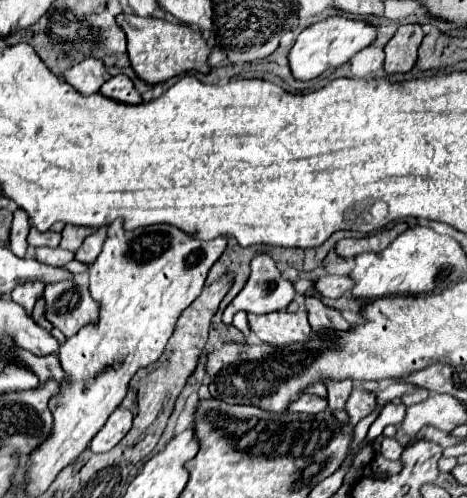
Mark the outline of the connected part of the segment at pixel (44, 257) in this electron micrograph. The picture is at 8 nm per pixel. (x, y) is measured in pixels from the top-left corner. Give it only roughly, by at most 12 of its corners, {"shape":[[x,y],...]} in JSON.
{"shape":[[35,248],[35,260],[65,266],[73,254],[63,248]]}

